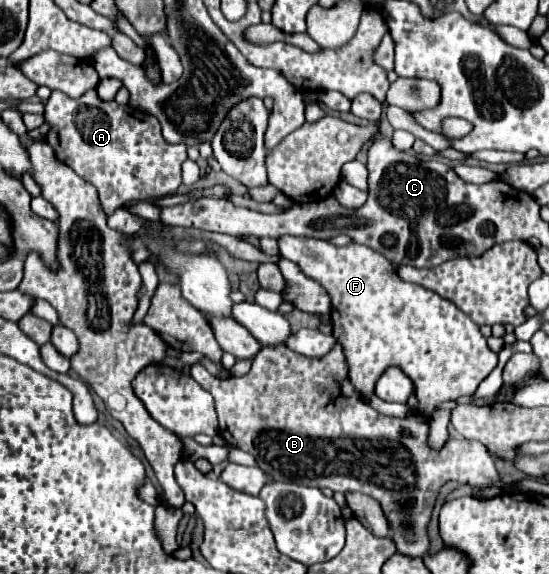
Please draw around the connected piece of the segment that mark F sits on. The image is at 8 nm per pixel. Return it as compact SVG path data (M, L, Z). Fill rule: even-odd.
M282 236L278 238L280 254L300 266L304 274L316 280L332 298L334 326L332 336L344 346L346 360L350 366L350 382L368 400L374 394L376 380L388 366L400 366L402 372L414 382L418 406L416 412L424 418L432 418L432 412L450 400L474 394L478 384L496 368L498 356L488 348L486 338L480 334L478 326L462 314L452 302L444 300L432 290L418 284L410 284L398 278L394 266L378 252L368 246L350 242L348 246L334 246L328 240L318 240L310 236Z

